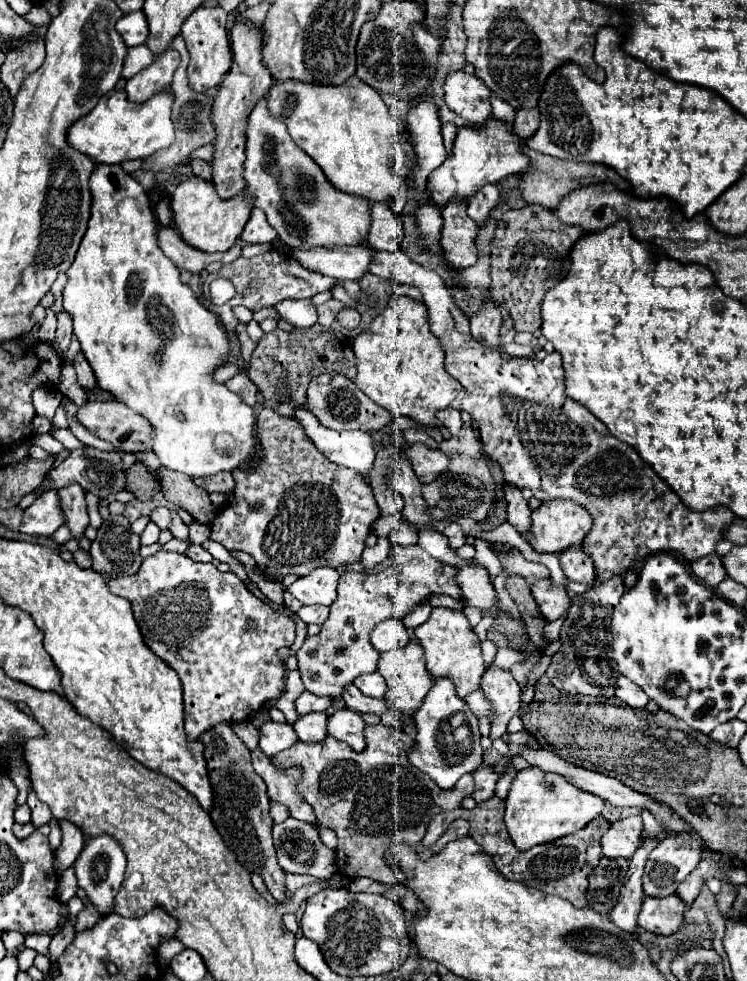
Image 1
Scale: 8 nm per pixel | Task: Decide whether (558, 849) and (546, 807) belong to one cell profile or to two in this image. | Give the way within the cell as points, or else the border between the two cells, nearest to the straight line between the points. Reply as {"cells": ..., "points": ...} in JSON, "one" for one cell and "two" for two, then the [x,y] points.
{"cells":"two","points":[[505,800],[505,826],[515,846],[522,851],[527,851],[535,846],[576,834],[583,828],[588,827],[594,819],[601,815]]}

